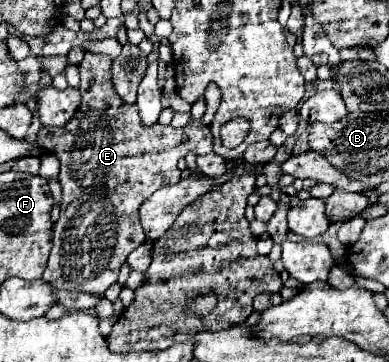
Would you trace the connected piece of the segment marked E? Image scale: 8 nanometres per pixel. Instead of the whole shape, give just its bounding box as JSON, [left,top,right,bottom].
[38,54,212,294]

